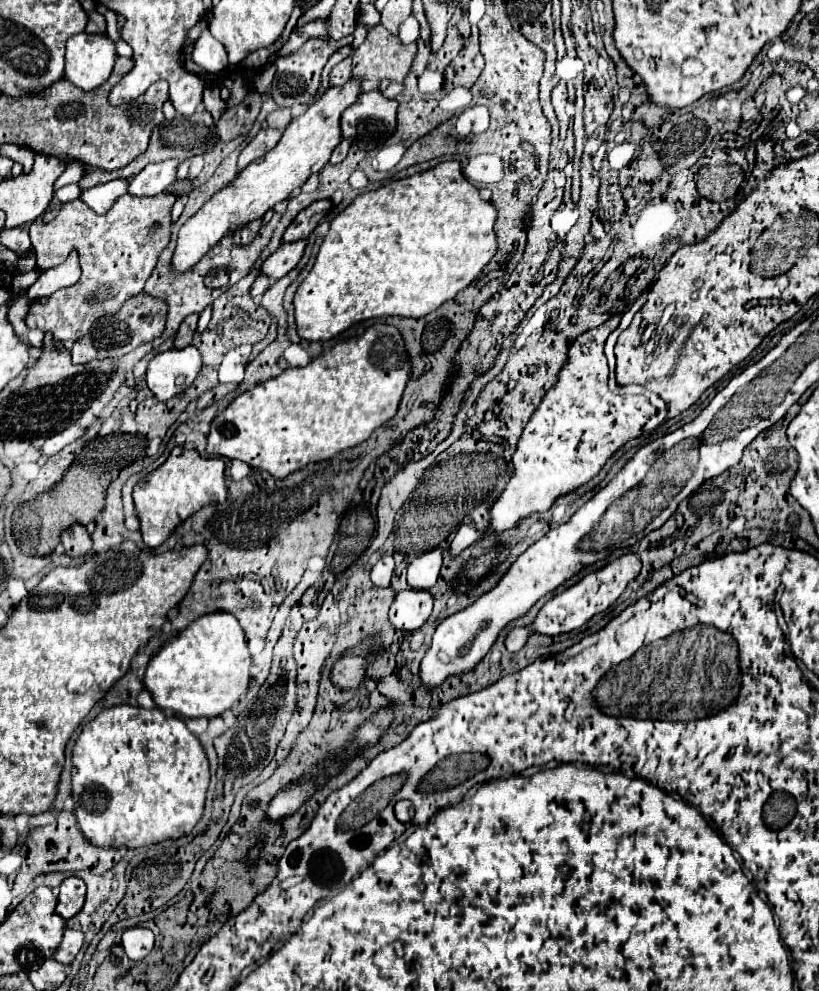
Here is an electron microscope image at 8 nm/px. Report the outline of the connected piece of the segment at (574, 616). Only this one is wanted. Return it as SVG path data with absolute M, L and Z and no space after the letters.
M635 552L623 554L619 558L615 558L613 562L605 564L599 570L587 572L577 584L569 586L565 592L555 594L549 602L543 604L543 608L539 610L539 614L535 616L533 623L527 627L513 628L507 636L505 636L505 646L510 653L520 651L530 634L545 634L545 636L557 636L557 634L565 634L571 630L581 628L585 622L589 622L595 614L605 612L627 588L627 584L631 580L635 580L639 576L641 570L641 558Z

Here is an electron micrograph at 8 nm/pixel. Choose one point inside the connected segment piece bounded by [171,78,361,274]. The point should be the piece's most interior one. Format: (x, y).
(305, 147)

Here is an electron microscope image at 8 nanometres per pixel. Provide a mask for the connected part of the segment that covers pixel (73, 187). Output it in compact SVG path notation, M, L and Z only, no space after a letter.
M67 184L67 186L61 186L61 188L55 192L57 200L61 200L61 202L75 200L75 198L79 198L79 194L81 194L81 190L79 190L79 186L77 186L77 184Z

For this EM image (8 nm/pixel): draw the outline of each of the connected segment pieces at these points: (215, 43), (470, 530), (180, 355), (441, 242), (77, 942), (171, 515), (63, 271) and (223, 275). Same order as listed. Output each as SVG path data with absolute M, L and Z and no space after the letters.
M208 29L202 32L199 40L193 44L193 52L191 52L191 60L201 66L203 70L215 74L227 68L227 52L225 46L219 44L219 40L215 40L211 36Z
M463 524L463 526L457 530L457 536L453 538L453 542L451 542L451 546L449 546L449 552L451 552L453 556L457 556L459 552L463 552L469 544L473 544L473 542L479 540L479 538L481 538L481 534L479 534L473 526Z
M187 346L183 350L171 348L167 352L155 354L155 358L149 362L149 366L147 366L147 386L155 394L157 400L169 400L169 398L177 396L179 392L183 392L195 380L199 370L201 370L201 354L195 346Z
M445 160L445 162L439 162L435 168L429 168L425 172L419 172L419 174L413 174L409 178L403 178L403 180L395 180L395 182L389 182L377 190L369 190L369 192L363 192L359 194L343 212L339 212L333 220L331 220L331 226L329 226L329 232L327 236L323 238L323 244L319 248L319 254L317 254L317 260L315 260L315 266L313 270L309 272L309 276L301 282L301 286L297 288L295 292L295 322L297 322L297 334L305 340L331 340L335 338L339 332L347 330L349 326L353 326L355 322L361 322L361 320L367 320L367 318L379 318L379 316L405 316L405 318L423 318L425 314L437 310L443 302L451 300L459 290L467 288L483 270L483 266L495 256L497 252L497 240L495 240L495 230L493 230L493 224L495 224L495 218L497 218L497 210L491 202L485 202L481 196L479 196L479 190L467 182L467 178L463 176L461 172L461 164L457 160Z
M67 928L67 930L63 932L63 942L57 946L53 958L55 958L57 962L71 964L71 962L75 960L77 952L81 950L81 946L83 946L83 934L81 934L79 930Z
M181 446L173 448L169 458L159 468L143 476L133 488L133 502L143 542L149 548L157 548L169 538L169 534L175 530L179 522L191 516L191 512L197 512L207 504L221 504L225 502L225 498L227 498L227 486L225 486L223 460L217 458L207 460L201 458L197 450L187 450Z
M73 252L61 266L56 266L55 268L51 268L51 270L41 272L39 278L37 278L37 282L27 288L27 294L29 294L31 300L37 300L41 296L53 294L55 290L59 290L63 286L75 284L75 280L79 276L81 276L79 256L77 256L77 252Z
M219 270L216 274L207 276L205 279L205 285L208 288L221 288L229 283L229 275L225 270Z

